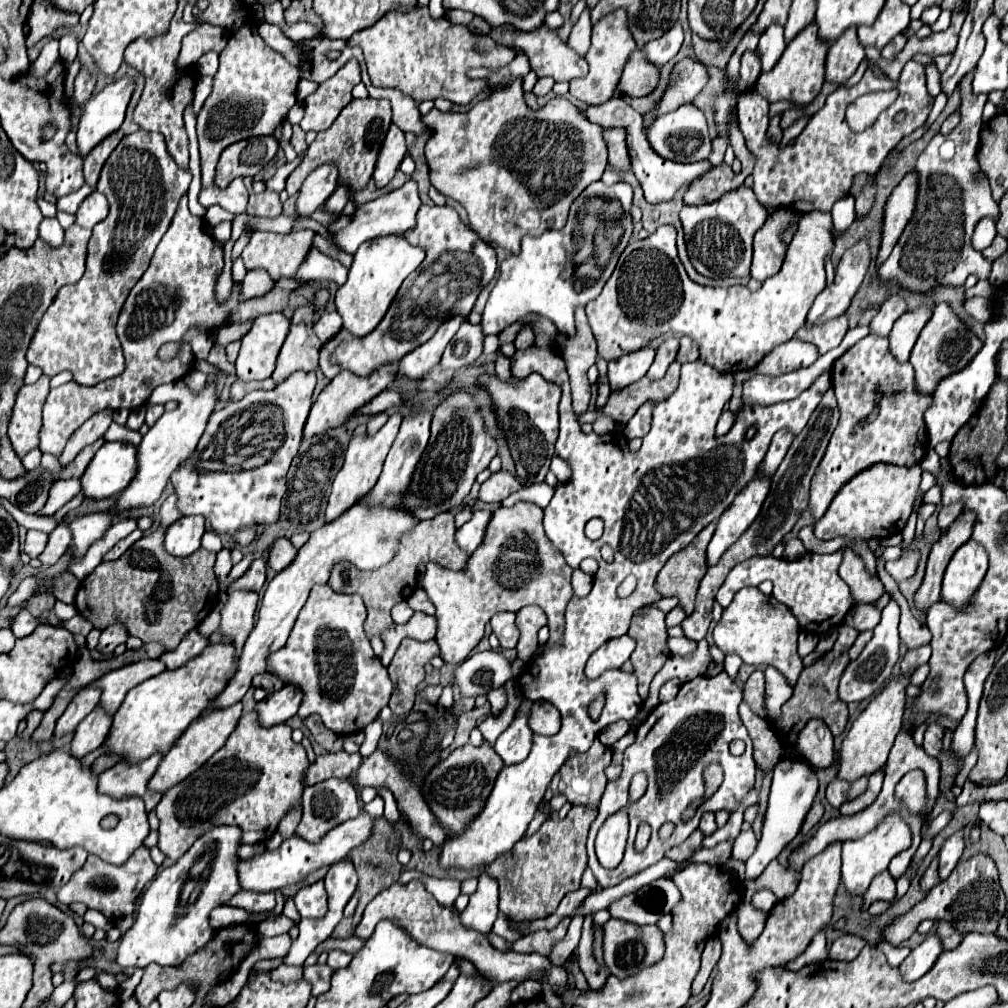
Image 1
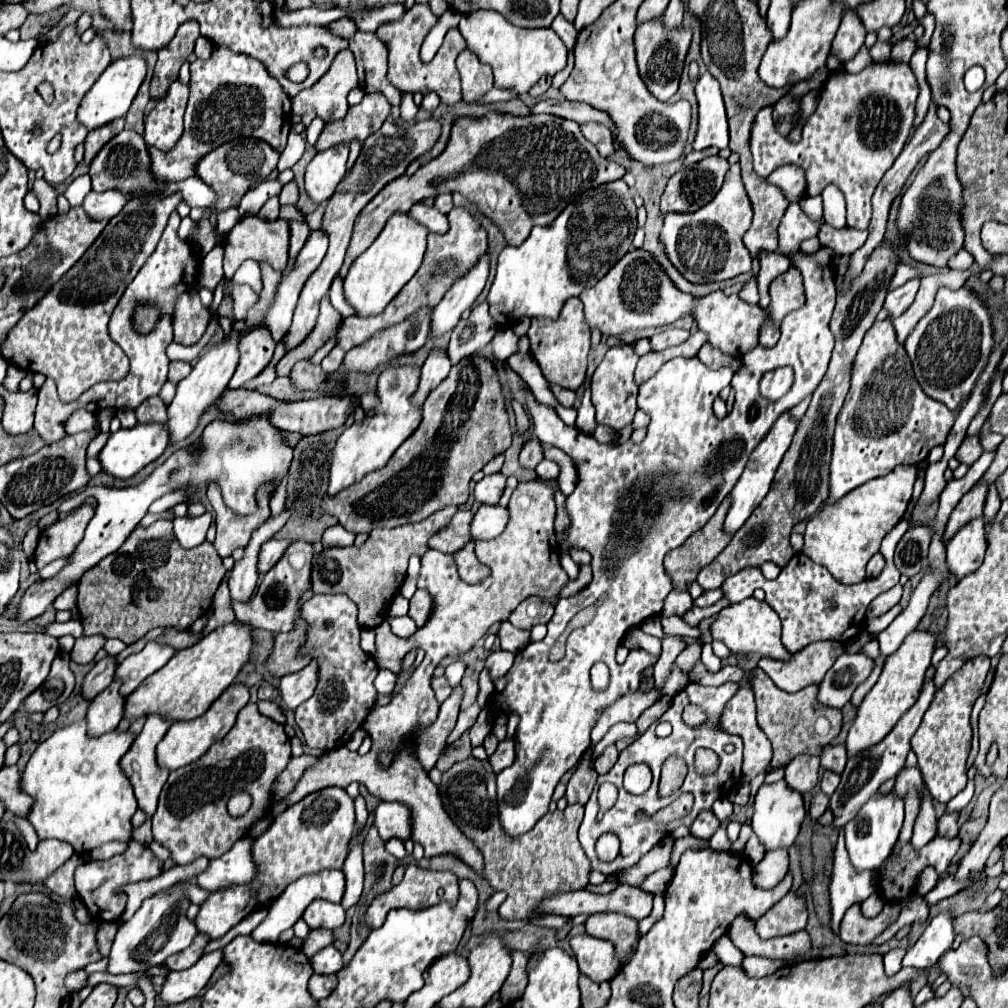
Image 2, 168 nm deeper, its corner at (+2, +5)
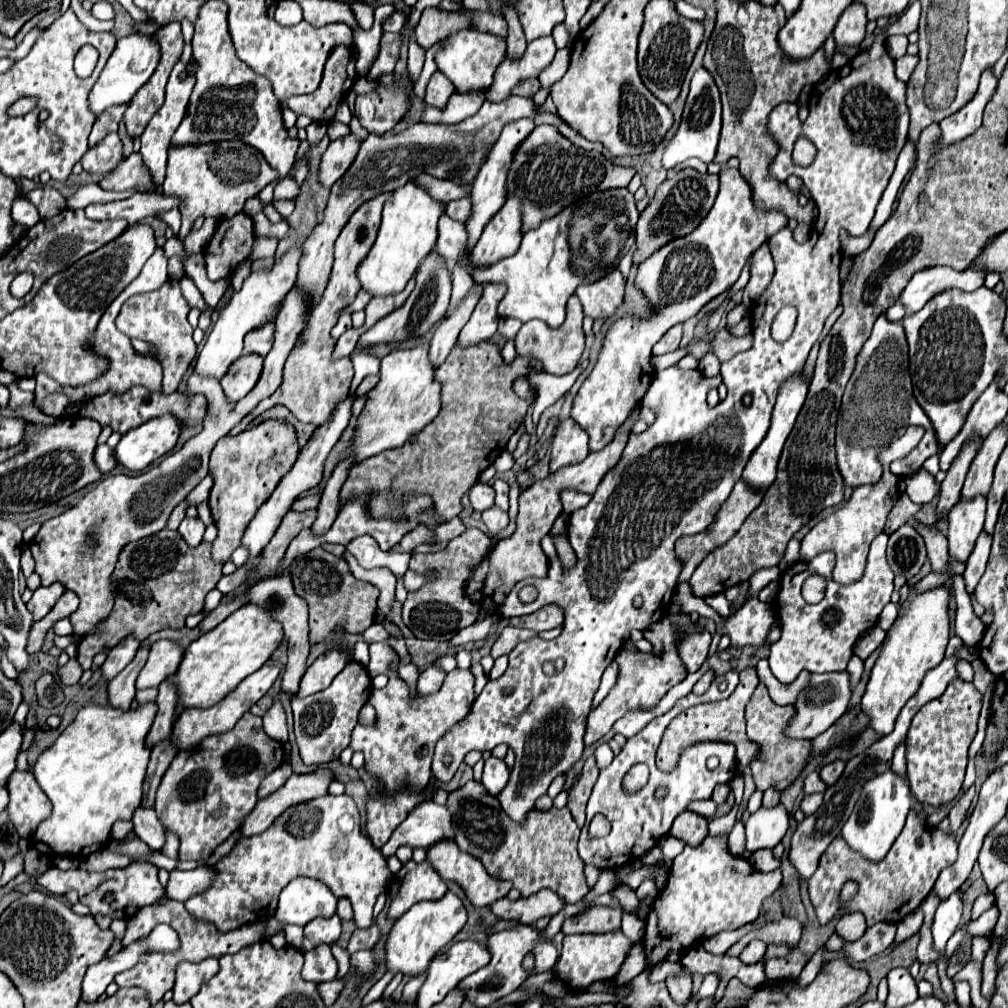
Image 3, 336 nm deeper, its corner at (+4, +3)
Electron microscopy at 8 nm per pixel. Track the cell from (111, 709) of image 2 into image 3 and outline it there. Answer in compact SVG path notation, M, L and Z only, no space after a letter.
M142 645L136 653L136 657L132 659L130 665L126 665L118 675L116 679L112 679L108 683L108 705L114 707L114 709L130 709L132 701L134 701L134 681L142 669L142 665L146 663L146 657L148 657L148 649L150 645Z

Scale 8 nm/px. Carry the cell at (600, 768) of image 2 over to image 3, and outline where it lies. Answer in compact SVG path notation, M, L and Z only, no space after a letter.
M602 743L602 745L598 745L598 747L596 747L594 757L596 757L598 767L600 767L600 769L606 769L606 767L612 763L614 753L612 753L612 749L610 749L610 745L608 745L608 743Z

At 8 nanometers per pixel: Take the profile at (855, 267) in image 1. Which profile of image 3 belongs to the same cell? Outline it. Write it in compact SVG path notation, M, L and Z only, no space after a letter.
M992 69L984 71L984 75L980 79L980 87L978 87L976 95L972 97L972 101L962 111L956 111L954 115L940 121L942 133L938 139L938 147L948 147L948 145L972 135L982 125L982 111L984 111L986 103L990 101L992 93L996 89L996 83L998 81L992 75Z

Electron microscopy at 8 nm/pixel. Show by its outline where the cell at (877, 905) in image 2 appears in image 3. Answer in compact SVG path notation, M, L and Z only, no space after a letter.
M860 911L842 915L840 921L838 921L838 925L836 925L836 933L840 937L844 937L846 941L860 939L864 931L866 931L866 919L860 915Z

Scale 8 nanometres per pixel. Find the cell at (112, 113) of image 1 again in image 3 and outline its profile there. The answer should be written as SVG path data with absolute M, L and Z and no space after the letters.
M128 35L118 39L114 53L110 55L104 71L100 73L98 81L94 83L90 95L88 95L88 105L94 115L100 115L102 111L130 103L130 99L136 95L136 91L150 79L158 65L158 45L148 37L148 35Z

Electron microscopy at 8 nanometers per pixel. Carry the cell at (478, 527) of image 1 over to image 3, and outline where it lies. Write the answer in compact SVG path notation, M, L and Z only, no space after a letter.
M496 505L490 507L490 509L486 509L486 511L482 511L482 521L486 523L486 527L488 527L488 531L490 531L492 537L496 537L498 533L502 533L508 527L508 523L510 523L508 513L504 513L502 509L498 509Z

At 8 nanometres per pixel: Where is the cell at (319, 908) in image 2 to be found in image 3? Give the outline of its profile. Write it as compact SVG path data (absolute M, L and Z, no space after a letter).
M332 915L330 919L314 919L304 927L304 951L310 951L322 943L334 943L340 935L340 917Z

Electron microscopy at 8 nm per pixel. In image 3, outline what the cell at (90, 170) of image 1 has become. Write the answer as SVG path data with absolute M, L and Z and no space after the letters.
M128 105L112 107L112 109L108 109L108 111L104 111L102 115L96 117L96 123L94 123L92 133L90 133L90 147L94 147L96 143L100 143L108 133L118 131L118 123L122 121L122 115L124 115L126 107Z

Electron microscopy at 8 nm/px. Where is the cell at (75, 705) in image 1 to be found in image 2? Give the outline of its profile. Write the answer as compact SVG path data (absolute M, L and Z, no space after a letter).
M108 655L104 657L102 661L98 661L94 665L94 669L86 675L84 679L84 685L82 685L82 695L84 699L92 701L102 689L106 689L112 681L114 681L114 673L116 673L116 667L118 667L118 661L114 655Z

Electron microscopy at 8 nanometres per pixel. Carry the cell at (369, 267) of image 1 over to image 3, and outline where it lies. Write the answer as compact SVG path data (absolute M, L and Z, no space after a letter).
M412 181L404 187L396 189L394 195L386 201L382 213L382 225L372 245L370 253L358 265L358 281L366 293L372 297L378 295L396 295L406 287L406 283L416 275L422 259L434 249L438 235L438 217L442 215L442 207L436 199L432 199L422 187L416 187Z

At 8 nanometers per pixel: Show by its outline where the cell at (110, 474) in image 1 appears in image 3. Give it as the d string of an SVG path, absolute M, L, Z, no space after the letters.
M172 415L150 419L150 423L122 435L120 443L114 447L114 459L130 471L142 471L176 445L180 431L182 423Z

